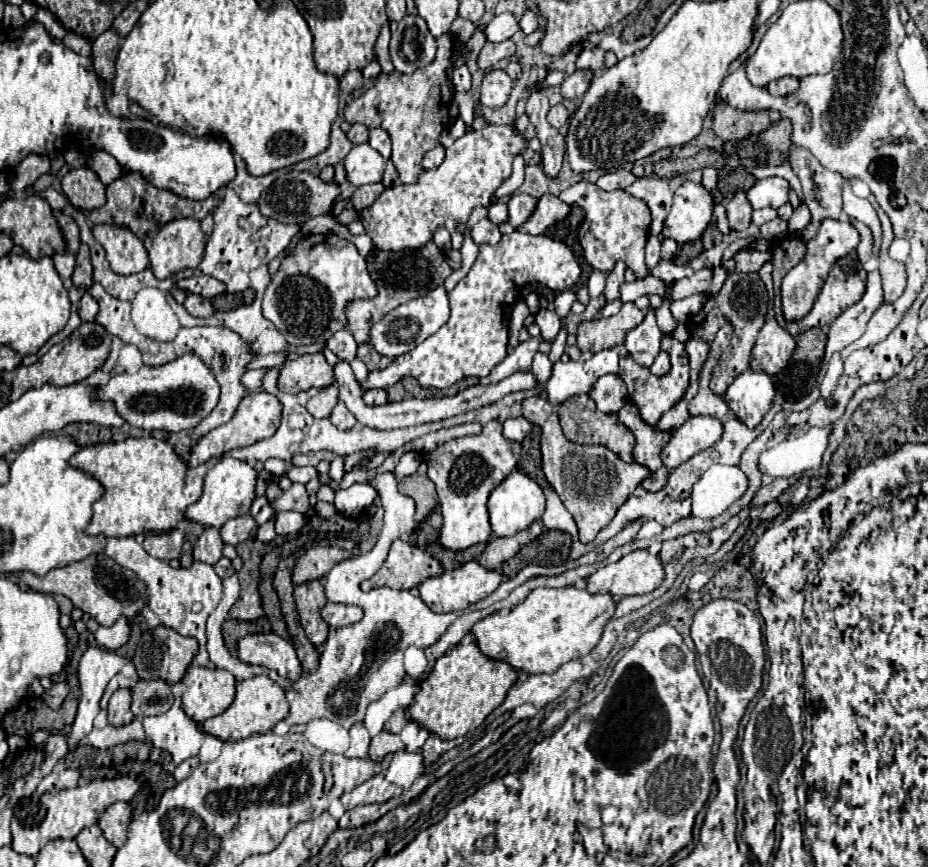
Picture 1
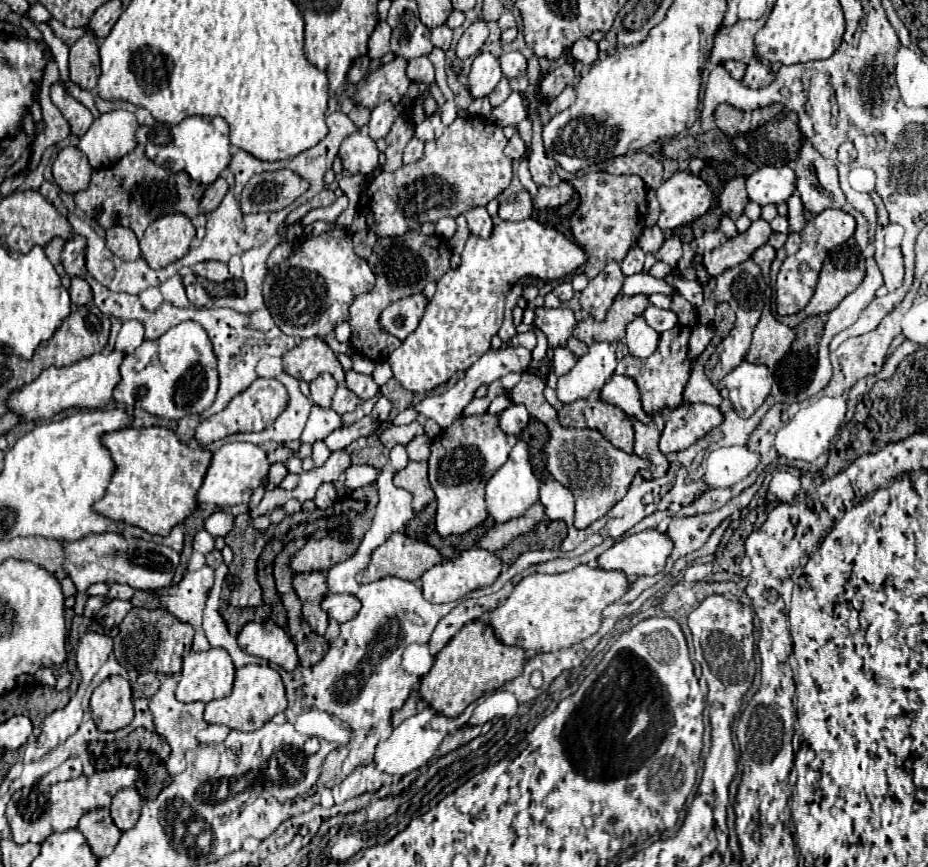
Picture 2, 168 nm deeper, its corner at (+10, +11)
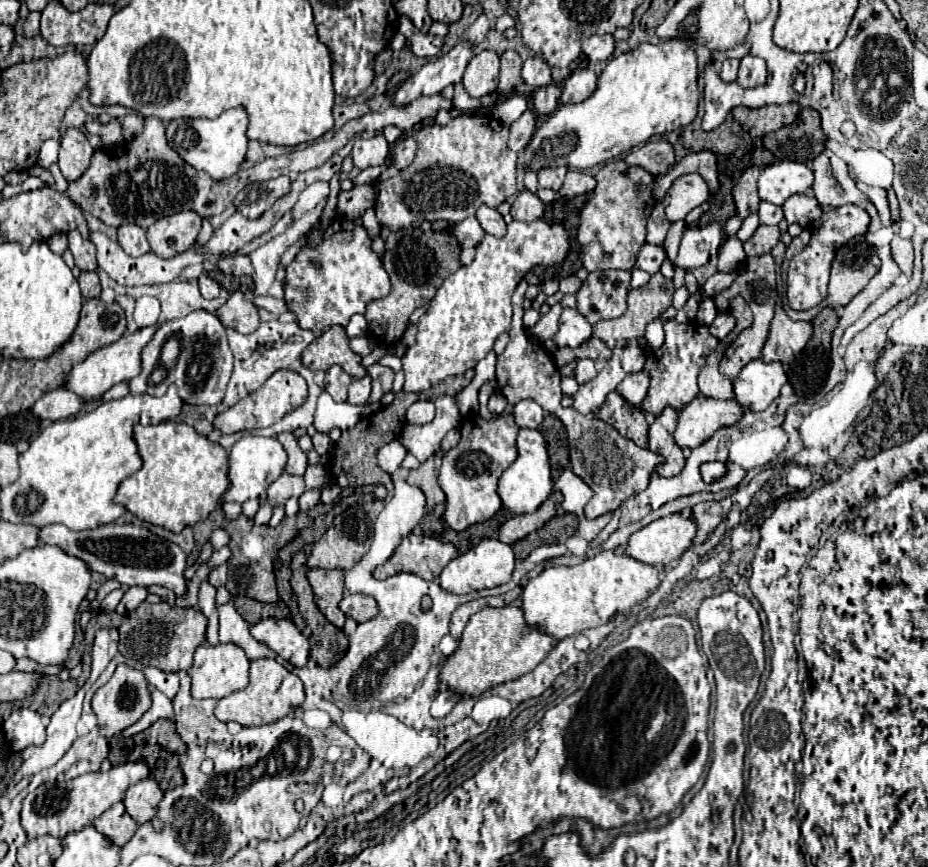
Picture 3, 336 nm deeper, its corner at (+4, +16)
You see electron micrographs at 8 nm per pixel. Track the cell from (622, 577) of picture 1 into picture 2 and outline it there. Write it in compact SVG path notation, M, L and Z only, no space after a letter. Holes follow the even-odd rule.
M648 529L616 541L608 551L598 557L598 569L622 571L628 579L640 575L656 575L664 569L666 557L672 551L668 535Z

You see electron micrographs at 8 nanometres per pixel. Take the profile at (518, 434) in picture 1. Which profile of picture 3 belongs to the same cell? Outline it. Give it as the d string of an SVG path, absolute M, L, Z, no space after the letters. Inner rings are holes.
M520 400L514 406L514 420L520 428L538 428L544 420L544 410L534 400Z

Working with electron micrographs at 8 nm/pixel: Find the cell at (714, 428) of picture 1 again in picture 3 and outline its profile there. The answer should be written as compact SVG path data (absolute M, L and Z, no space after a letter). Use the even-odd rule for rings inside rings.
M698 394L680 414L674 440L682 448L696 448L718 428L736 424L744 410L736 400L714 400Z

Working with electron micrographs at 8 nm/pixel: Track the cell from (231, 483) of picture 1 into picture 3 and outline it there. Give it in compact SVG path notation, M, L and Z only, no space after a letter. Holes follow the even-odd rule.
M244 436L234 444L230 450L230 490L224 494L224 502L246 502L250 498L262 498L268 490L268 486L278 480L278 476L286 468L288 454L284 446L276 438L264 438L264 436Z

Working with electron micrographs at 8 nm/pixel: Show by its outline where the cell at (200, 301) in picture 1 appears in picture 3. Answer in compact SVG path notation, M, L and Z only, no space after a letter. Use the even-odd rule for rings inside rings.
M200 276L198 282L200 282L200 292L202 292L202 296L204 296L206 300L218 298L218 292L220 292L220 284L218 284L218 282L214 282L214 280L208 278L208 276Z

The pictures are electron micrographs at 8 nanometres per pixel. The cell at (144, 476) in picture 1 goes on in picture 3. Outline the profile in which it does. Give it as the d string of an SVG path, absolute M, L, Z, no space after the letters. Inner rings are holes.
M160 422L156 426L136 426L134 428L134 438L140 450L140 456L144 460L144 466L128 476L116 494L116 502L122 504L128 512L138 516L140 520L162 526L170 532L182 532L186 526L194 526L196 522L204 520L216 506L220 504L220 498L224 492L230 488L230 478L228 478L228 452L218 444L210 442L206 436L198 434L192 426L184 422Z

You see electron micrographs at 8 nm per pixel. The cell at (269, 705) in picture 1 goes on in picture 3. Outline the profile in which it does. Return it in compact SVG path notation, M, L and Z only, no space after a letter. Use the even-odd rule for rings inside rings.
M260 658L250 664L250 684L244 690L218 700L216 718L222 722L238 722L242 726L264 726L288 716L302 704L304 704L302 680L290 670L286 670L282 664L278 664L274 658Z

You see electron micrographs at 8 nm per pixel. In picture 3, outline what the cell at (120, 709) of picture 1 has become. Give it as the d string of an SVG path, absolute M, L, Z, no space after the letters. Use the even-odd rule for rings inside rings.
M118 664L112 678L102 688L98 688L92 698L92 710L100 722L100 736L112 738L112 736L120 734L134 722L138 722L142 718L142 714L150 708L150 704L152 704L152 696L150 696L148 680L146 680L144 672L136 670L128 664Z

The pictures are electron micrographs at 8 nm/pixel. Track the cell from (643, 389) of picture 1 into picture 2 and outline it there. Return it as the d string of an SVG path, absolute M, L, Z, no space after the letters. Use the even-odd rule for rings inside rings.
M676 325L674 329L660 333L658 349L648 359L638 359L638 357L630 357L630 355L618 359L616 373L634 379L636 387L640 389L642 409L648 415L654 415L664 407L678 407L682 403L682 391L690 377L690 361L686 357L688 337L690 337L690 327Z

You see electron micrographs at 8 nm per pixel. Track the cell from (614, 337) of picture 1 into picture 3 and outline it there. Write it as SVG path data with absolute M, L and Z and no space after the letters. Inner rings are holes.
M660 272L654 274L646 286L630 290L630 294L628 294L628 308L626 308L626 312L620 318L602 320L602 322L598 322L594 326L594 336L604 340L608 348L624 348L624 346L646 348L646 338L644 338L646 324L650 324L652 320L660 318L668 310L668 306L672 304L672 294L674 294L672 280L664 278Z

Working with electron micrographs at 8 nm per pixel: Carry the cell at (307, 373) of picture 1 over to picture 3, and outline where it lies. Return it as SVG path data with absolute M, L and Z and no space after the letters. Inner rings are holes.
M332 326L302 352L302 364L310 370L326 372L330 366L340 364L354 378L366 376L366 368L360 360L362 358L350 350L350 338L342 326Z

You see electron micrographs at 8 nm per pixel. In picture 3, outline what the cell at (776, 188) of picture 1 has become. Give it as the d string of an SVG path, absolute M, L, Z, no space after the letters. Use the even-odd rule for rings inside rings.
M778 162L762 170L758 180L760 200L782 206L792 194L804 194L812 188L814 174L800 162Z

